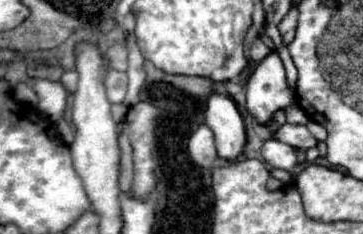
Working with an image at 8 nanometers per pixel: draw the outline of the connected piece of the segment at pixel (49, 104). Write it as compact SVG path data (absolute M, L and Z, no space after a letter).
M35 79L33 91L39 97L39 111L49 121L59 121L63 117L65 101L67 101L67 91L63 89L63 85L53 83L53 81L45 81L45 79Z

